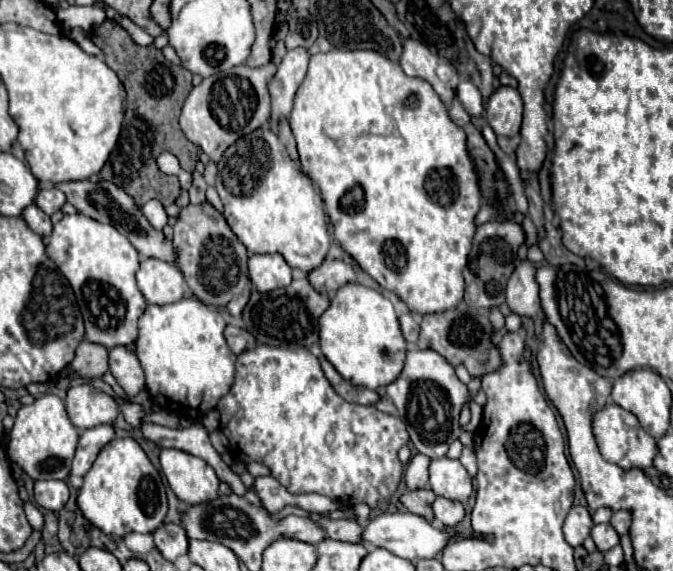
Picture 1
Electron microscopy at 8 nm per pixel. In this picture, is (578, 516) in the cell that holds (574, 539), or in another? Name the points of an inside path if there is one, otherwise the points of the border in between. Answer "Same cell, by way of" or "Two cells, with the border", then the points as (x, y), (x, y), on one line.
Same cell, by way of (572, 527)

